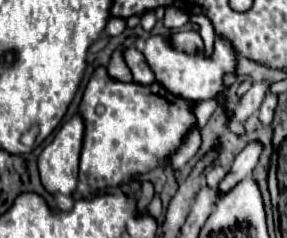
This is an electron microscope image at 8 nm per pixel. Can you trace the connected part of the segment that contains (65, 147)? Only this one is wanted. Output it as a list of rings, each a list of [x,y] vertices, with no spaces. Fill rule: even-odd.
[[[77,112],[57,130],[53,142],[47,144],[39,154],[41,182],[49,192],[71,196],[71,192],[75,190],[83,132],[85,122]]]

